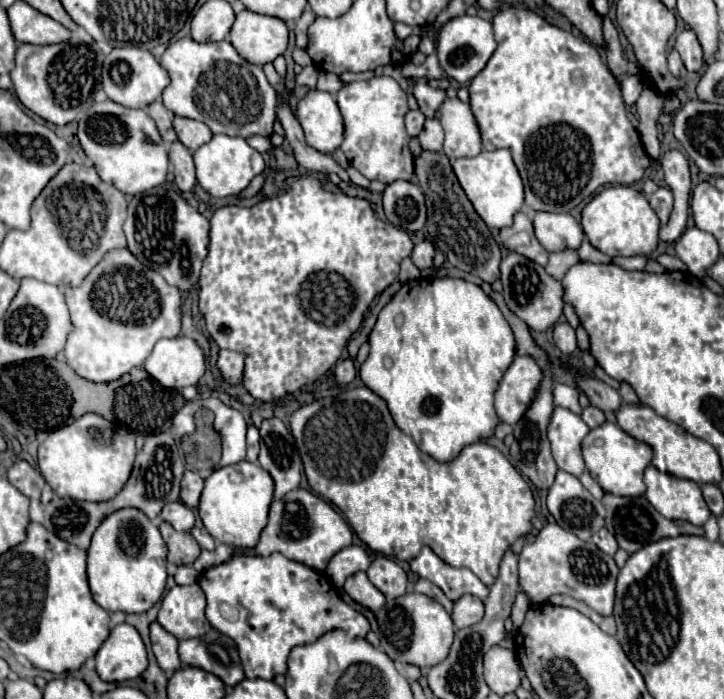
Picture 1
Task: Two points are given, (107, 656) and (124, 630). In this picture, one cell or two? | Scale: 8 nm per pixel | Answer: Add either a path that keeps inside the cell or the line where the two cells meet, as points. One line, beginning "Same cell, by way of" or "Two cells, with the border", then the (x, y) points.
Same cell, by way of (117, 644)

